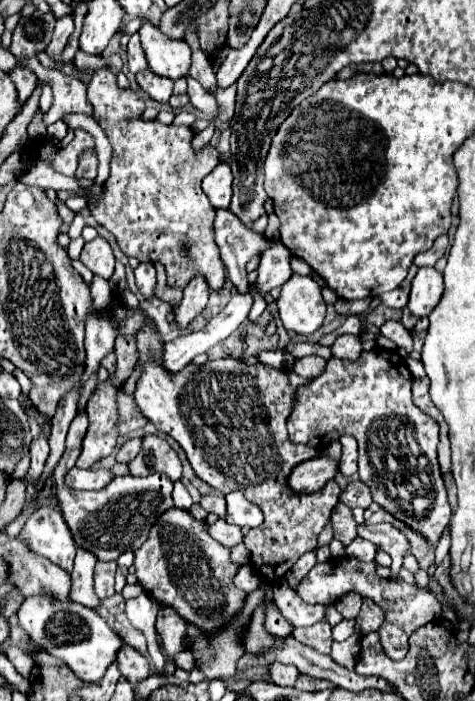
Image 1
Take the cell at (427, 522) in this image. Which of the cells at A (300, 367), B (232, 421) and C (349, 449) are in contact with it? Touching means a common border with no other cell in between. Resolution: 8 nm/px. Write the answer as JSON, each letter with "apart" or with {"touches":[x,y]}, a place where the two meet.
{"A":{"touches":[323,370]},"B":{"touches":[287,432]},"C":{"touches":[357,445]}}

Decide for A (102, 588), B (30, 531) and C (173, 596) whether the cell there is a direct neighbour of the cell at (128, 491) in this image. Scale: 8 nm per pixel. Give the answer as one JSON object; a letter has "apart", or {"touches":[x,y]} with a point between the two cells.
{"A":{"touches":[107,560]},"B":{"touches":[68,528]},"C":{"touches":[151,527]}}

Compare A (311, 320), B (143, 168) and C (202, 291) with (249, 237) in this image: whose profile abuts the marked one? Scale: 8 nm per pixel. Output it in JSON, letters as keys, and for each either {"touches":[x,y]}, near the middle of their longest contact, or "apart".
{"A":"apart","B":{"touches":[215,240]},"C":"apart"}

